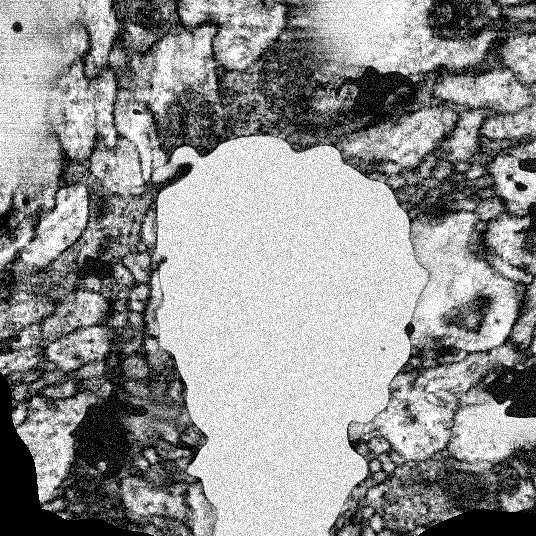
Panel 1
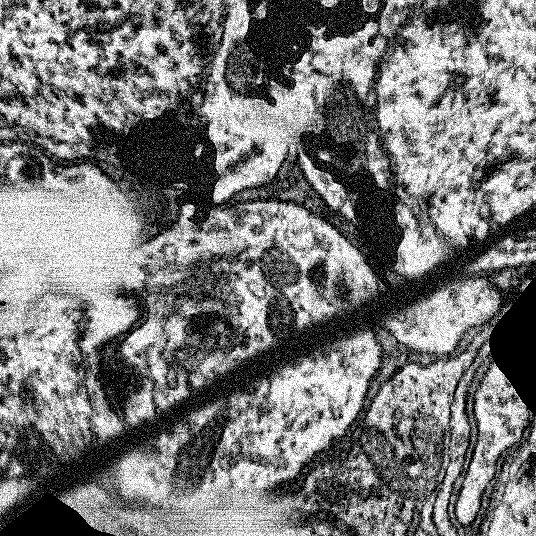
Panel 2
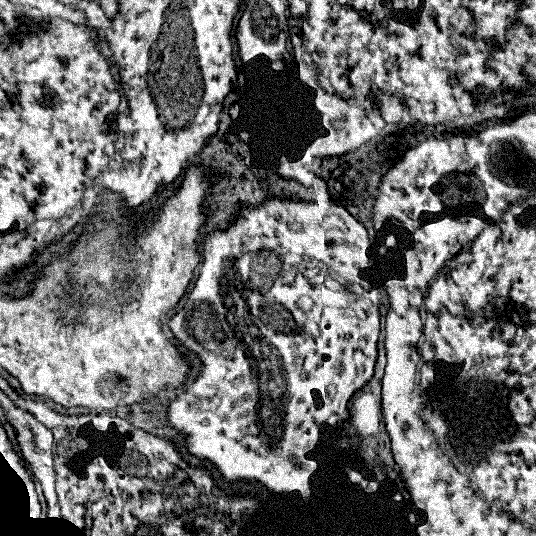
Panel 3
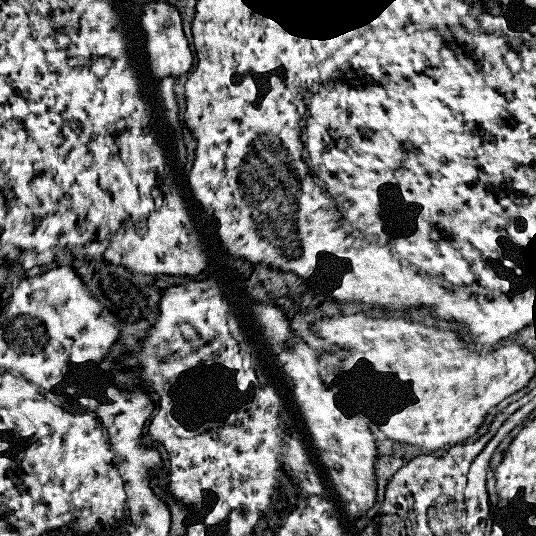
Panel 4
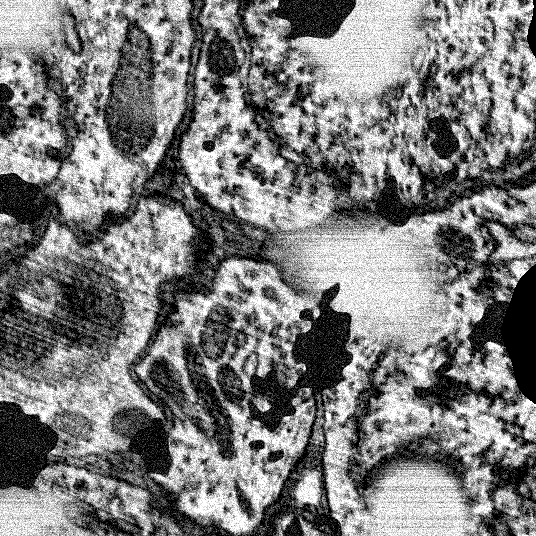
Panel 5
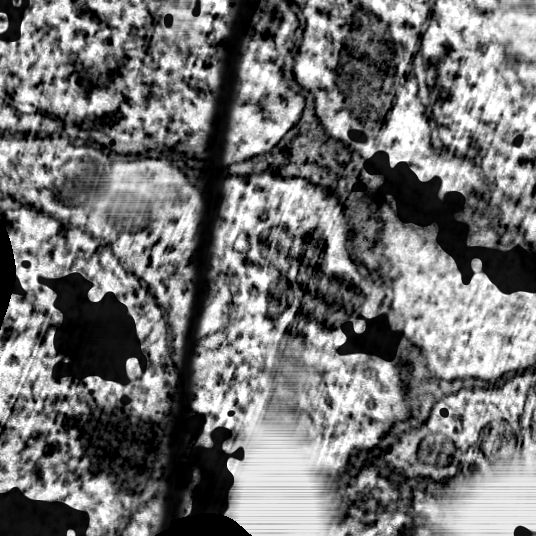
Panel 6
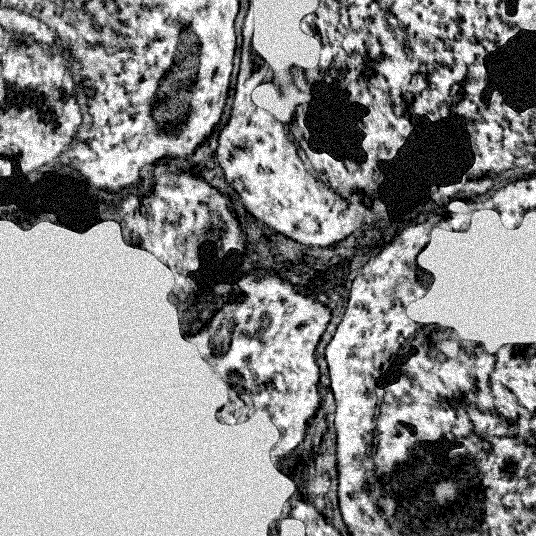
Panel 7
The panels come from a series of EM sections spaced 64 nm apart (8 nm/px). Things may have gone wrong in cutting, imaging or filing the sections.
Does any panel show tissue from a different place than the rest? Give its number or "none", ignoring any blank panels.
1

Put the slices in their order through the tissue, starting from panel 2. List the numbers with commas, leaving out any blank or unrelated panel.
2, 4, 6, 3, 5, 7

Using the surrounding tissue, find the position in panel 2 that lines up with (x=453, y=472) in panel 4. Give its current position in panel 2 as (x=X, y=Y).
(x=441, y=389)

